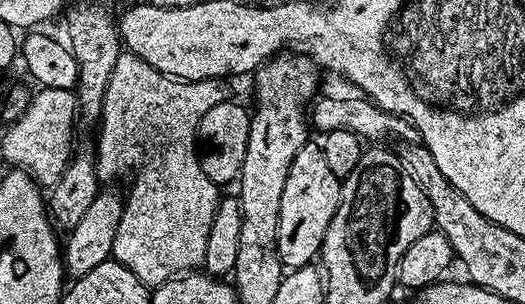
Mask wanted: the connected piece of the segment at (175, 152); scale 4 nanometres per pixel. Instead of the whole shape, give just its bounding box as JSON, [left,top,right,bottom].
[97,52,232,288]

